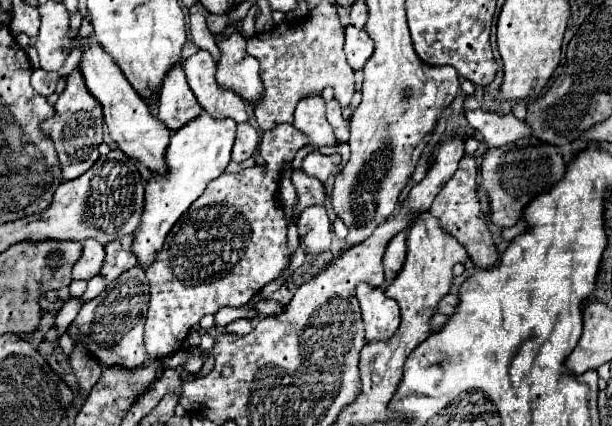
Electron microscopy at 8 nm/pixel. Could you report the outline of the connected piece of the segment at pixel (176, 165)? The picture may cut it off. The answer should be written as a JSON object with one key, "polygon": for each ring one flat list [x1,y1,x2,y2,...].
{"polygon":[[201,113,197,119,193,119,193,123,187,123,171,135,171,141,165,151,167,173,153,173,153,177,147,181,143,215,137,229,133,231,131,249,141,267,147,269,155,261,167,233,177,223,177,219,205,191,209,181,213,181,217,175,225,171,227,163,231,161,229,155,235,141,235,127,237,123,233,123,233,119,213,119,211,115]]}

